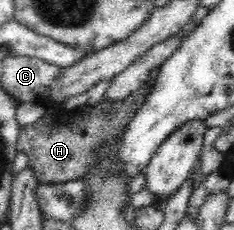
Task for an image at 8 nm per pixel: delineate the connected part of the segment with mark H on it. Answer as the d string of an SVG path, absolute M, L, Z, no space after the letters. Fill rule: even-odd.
M160 66L152 69L145 83L122 101L116 103L102 101L100 105L90 106L77 113L59 108L30 125L22 126L17 148L28 156L29 166L38 181L44 185L54 185L81 179L94 159L94 151L110 142L110 139L114 139L116 134L124 133L124 129L132 121L135 113L142 108L151 90L150 83L153 85L156 82L154 79L158 79L159 69Z

